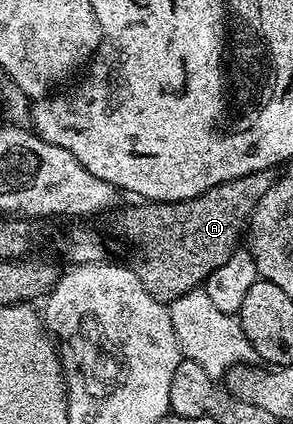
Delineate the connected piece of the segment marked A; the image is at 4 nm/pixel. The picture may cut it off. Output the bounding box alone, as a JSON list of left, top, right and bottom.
[121,169,277,305]

